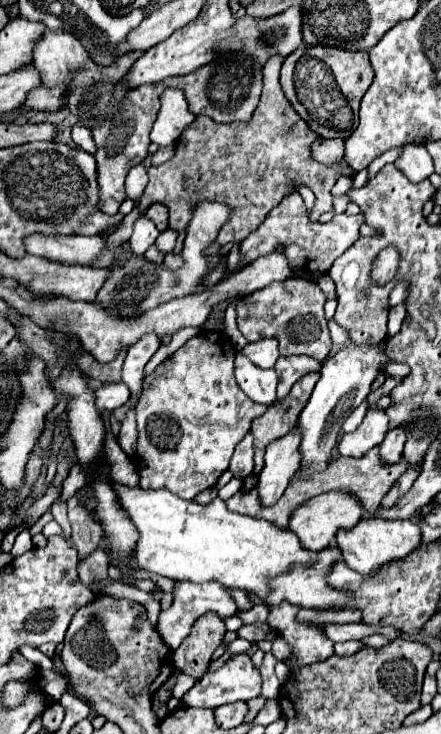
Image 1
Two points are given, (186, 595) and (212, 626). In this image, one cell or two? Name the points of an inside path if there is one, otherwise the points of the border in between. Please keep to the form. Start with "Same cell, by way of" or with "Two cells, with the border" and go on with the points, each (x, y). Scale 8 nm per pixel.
Two cells, with the border (172, 651), (177, 650), (185, 641), (185, 638), (190, 634), (192, 625), (201, 616), (214, 612), (218, 614), (218, 617), (224, 619)

